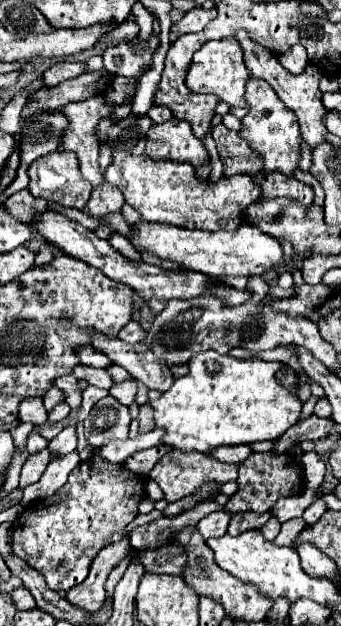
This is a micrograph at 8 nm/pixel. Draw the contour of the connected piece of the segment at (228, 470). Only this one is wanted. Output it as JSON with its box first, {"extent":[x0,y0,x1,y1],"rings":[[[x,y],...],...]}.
{"extent":[148,451,238,503],"rings":[[[170,451],[166,453],[148,473],[150,479],[154,479],[158,483],[158,487],[164,491],[164,497],[168,503],[178,501],[186,495],[190,495],[192,491],[196,491],[202,483],[206,481],[216,481],[218,487],[212,491],[212,495],[216,495],[220,491],[220,485],[226,481],[236,481],[238,479],[238,465],[230,465],[230,463],[222,463],[212,455],[178,455],[178,451]]]}

